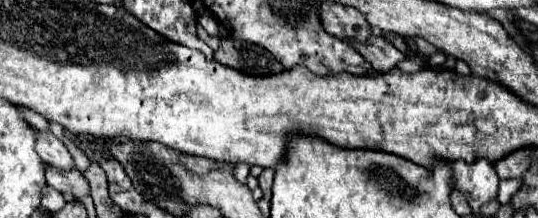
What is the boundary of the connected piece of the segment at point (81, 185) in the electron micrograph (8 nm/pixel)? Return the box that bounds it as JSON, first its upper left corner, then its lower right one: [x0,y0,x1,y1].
[44,163,90,197]

